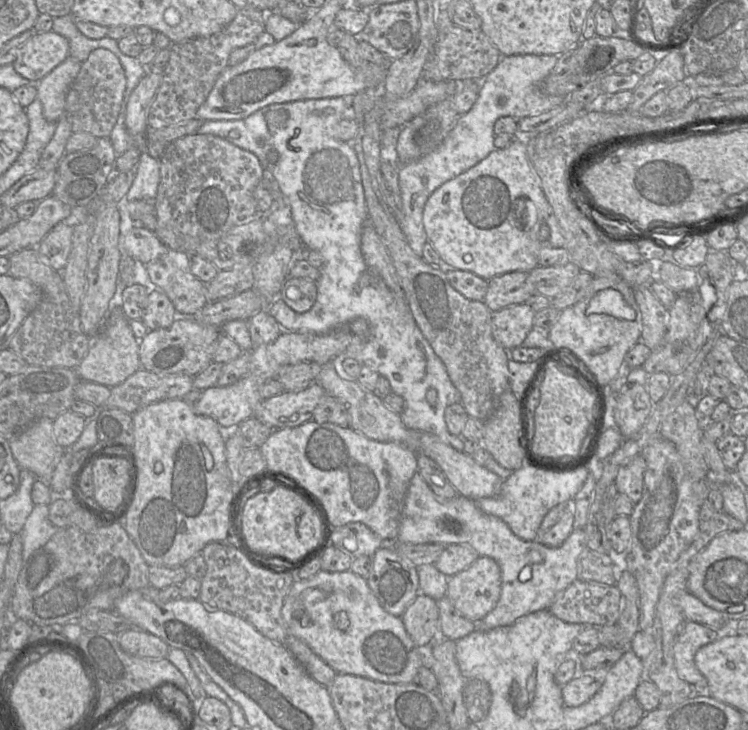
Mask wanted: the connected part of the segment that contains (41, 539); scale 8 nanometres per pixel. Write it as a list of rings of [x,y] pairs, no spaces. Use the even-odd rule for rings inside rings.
[[[34,505],[19,533],[23,546],[23,561],[28,560],[34,551],[45,545],[58,529],[49,520],[49,505]]]

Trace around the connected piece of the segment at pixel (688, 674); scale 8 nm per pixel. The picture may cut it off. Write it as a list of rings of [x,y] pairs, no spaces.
[[[685,621],[673,646],[675,668],[678,676],[697,691],[706,691],[707,680],[694,662],[699,648],[718,639],[717,631],[692,621]]]

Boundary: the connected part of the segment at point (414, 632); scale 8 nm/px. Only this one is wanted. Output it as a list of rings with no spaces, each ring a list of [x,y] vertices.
[[[419,593],[401,616],[404,627],[418,648],[431,646],[439,636],[437,601]]]

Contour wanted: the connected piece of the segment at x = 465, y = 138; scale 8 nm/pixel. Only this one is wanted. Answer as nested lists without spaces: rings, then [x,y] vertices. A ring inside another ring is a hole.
[[[558,55],[502,56],[495,69],[480,82],[479,95],[472,108],[458,117],[455,127],[443,143],[417,161],[398,165],[403,204],[400,227],[409,246],[418,256],[422,257],[424,245],[428,242],[423,225],[423,212],[428,198],[442,184],[475,166],[495,149],[494,125],[497,119],[504,116],[516,119],[537,116],[567,101],[567,97],[550,95],[541,90],[541,82],[557,61]]]

